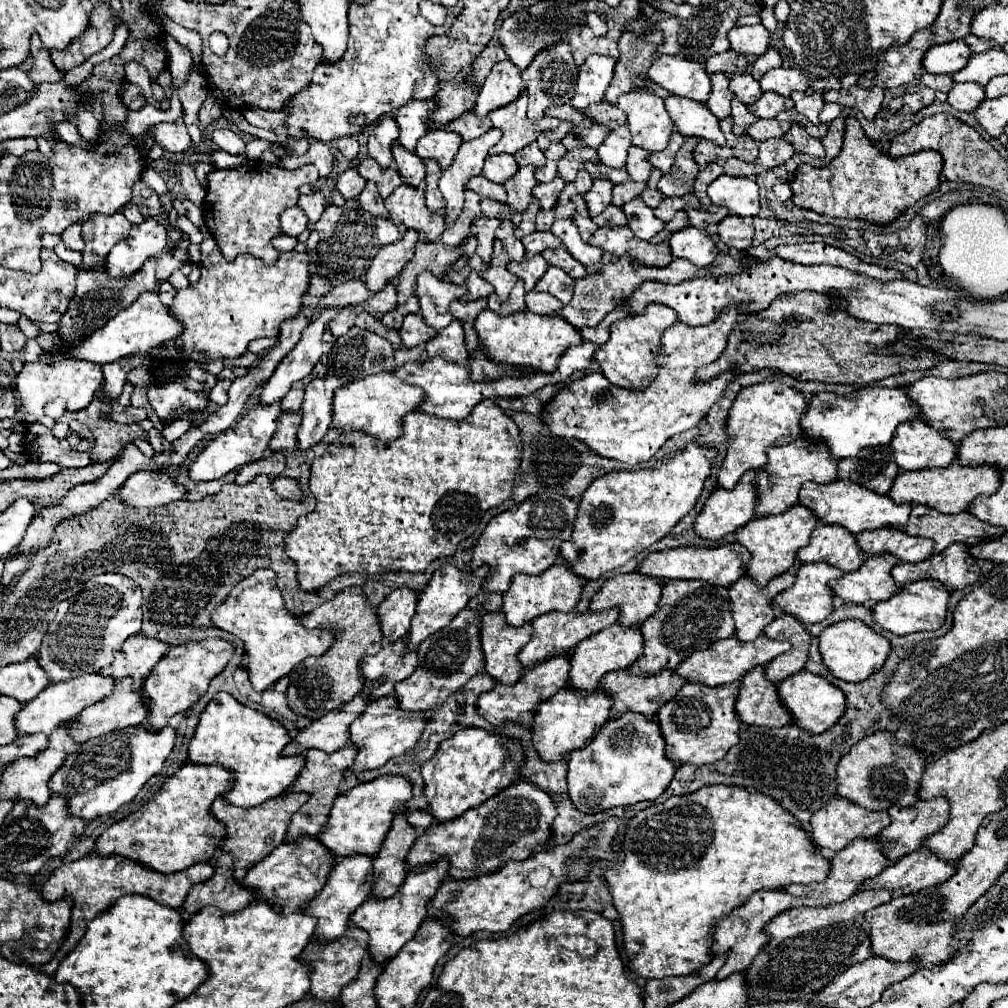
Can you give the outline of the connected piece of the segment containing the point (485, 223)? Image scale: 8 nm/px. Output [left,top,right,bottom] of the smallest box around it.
[474,217,500,263]

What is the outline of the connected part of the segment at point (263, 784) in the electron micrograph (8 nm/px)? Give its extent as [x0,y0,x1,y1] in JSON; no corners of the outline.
[188,691,306,809]

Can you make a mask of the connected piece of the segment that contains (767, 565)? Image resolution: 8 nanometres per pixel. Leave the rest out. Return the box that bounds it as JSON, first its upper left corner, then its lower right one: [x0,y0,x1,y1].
[736,505,818,585]

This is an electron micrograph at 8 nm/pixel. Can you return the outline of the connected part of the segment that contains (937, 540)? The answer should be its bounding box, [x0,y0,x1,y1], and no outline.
[904,505,1006,553]

